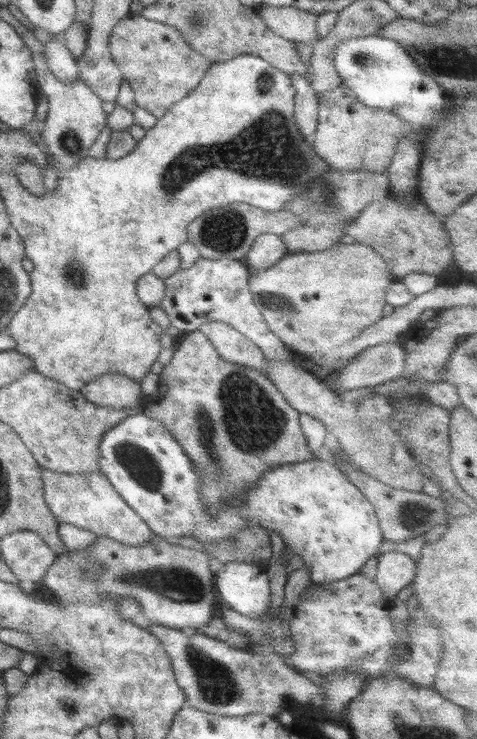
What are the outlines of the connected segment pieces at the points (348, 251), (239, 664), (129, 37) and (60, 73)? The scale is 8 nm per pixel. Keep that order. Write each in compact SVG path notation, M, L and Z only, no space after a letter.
M355 242L334 245L320 252L288 252L270 268L252 273L248 284L253 303L262 312L270 330L294 352L318 361L323 356L336 355L339 347L349 346L362 330L381 320L386 289L395 278L385 258L371 246Z
M152 623L147 630L158 637L163 649L171 659L172 676L175 677L180 690L184 692L186 704L202 712L213 715L244 716L265 714L276 718L286 706L286 697L308 706L323 704L323 695L317 684L297 673L295 669L279 654L270 650L257 654L253 650L238 650L230 648L224 642L204 634L185 635L182 631Z
M131 13L112 29L108 48L123 80L135 92L136 104L157 119L164 116L175 102L187 97L212 66L203 54L196 52L184 40L177 28Z
M35 27L32 31L44 45L42 56L45 58L44 64L48 72L65 84L77 82L79 80L77 62L68 47L54 39L44 29Z

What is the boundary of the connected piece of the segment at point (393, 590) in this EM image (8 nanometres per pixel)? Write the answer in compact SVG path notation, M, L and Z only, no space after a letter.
M397 551L388 552L378 558L374 582L382 594L391 600L397 597L402 588L413 582L416 573L417 564L410 556Z

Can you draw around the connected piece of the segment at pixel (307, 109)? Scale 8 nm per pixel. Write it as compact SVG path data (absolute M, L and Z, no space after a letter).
M292 74L289 76L295 88L294 116L302 136L312 144L318 126L319 99L312 88L310 77Z

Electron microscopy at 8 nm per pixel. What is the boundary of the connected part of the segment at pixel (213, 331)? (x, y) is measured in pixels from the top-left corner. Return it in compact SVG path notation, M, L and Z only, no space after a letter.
M222 321L202 323L199 331L208 337L218 354L228 362L265 372L265 353L249 338Z

